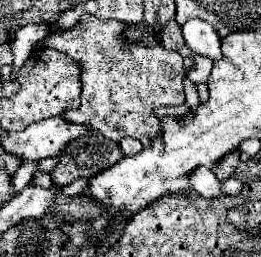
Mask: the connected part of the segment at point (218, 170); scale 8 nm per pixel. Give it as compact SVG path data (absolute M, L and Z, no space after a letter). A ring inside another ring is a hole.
M234 151L232 155L226 155L226 159L220 161L212 171L214 171L214 175L216 175L220 181L224 181L224 179L230 179L230 177L236 173L236 167L238 167L238 165L240 165L240 153Z

